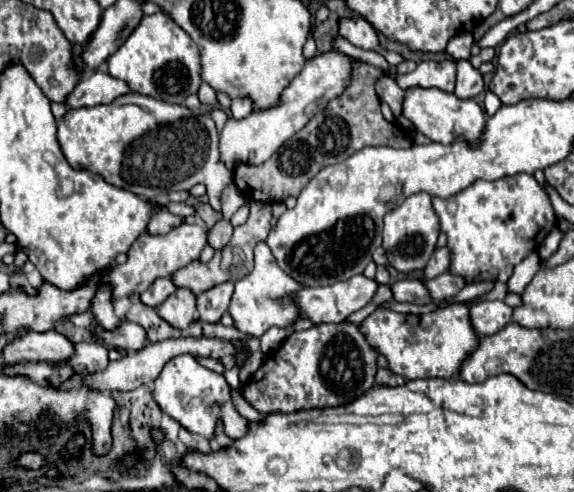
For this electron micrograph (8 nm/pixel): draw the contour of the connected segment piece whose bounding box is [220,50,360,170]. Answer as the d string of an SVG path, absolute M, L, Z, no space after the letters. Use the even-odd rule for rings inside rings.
M336 50L318 54L306 62L300 76L296 76L296 80L292 80L292 84L284 90L282 106L272 108L268 112L250 112L242 120L228 118L228 122L220 134L220 156L222 156L224 164L232 170L234 164L238 164L238 162L262 164L264 160L268 160L280 148L280 144L284 144L302 126L306 126L306 122L316 112L324 110L332 98L342 96L342 92L352 82L354 62L360 62L360 60L354 60L352 56L336 52Z

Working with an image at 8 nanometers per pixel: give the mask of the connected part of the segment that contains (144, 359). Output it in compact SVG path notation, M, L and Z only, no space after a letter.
M200 336L200 338L170 338L170 340L162 340L162 342L156 342L156 344L148 344L146 348L134 352L134 354L128 354L124 358L120 358L118 362L110 362L108 368L104 372L98 372L98 374L92 374L92 376L86 376L86 384L90 388L96 388L100 392L104 390L134 390L142 384L152 384L162 368L168 364L170 358L176 358L180 354L192 354L192 356L202 356L202 358L226 358L226 356L234 356L238 354L242 348L230 340L220 340L220 338L210 338L210 336Z

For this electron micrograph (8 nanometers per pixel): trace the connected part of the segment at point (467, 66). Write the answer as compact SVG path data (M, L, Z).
M458 60L456 62L456 90L454 94L458 98L474 98L476 94L480 94L484 88L484 80L482 74L478 70L472 68L472 64L468 60Z

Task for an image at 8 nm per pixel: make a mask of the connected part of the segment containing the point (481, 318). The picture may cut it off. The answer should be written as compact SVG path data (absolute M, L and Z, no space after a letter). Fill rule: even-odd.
M486 300L470 306L470 320L478 336L480 334L490 336L500 332L500 328L512 322L512 312L514 310L504 300L494 300L494 302Z

